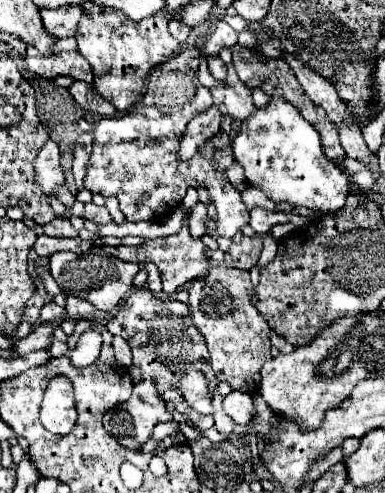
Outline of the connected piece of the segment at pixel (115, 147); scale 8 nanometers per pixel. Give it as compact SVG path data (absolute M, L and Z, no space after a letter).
M186 48L170 58L150 74L144 94L122 116L102 118L94 132L94 152L88 162L84 186L102 196L116 196L126 220L156 220L166 210L182 202L186 188L206 184L216 206L216 234L232 238L244 224L248 224L248 208L244 206L236 188L228 182L224 172L216 172L210 162L214 149L200 147L192 160L176 162L178 138L186 124L200 112L212 106L212 94L198 80L200 50Z

